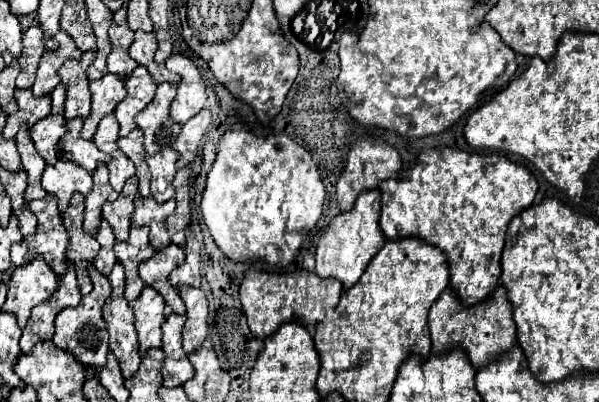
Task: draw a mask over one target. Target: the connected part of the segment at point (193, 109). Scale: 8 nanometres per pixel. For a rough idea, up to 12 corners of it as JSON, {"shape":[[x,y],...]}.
{"shape":[[181,54],[165,62],[181,76],[169,116],[185,124],[207,102],[197,66]]}

